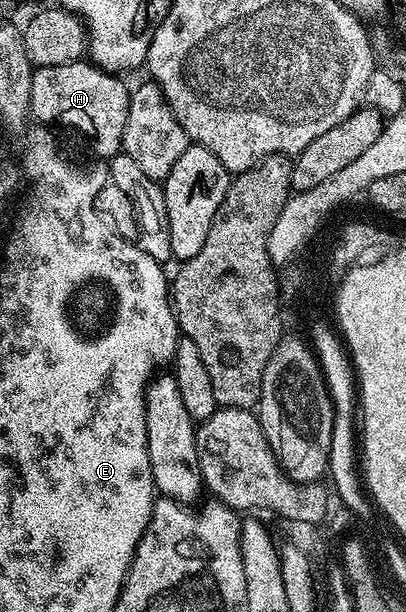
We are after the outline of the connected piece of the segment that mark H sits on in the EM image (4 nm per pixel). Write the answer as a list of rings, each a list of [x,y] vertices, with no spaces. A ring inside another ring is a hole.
[[[86,59],[74,60],[65,66],[35,68],[31,73],[29,113],[39,124],[60,124],[71,132],[80,132],[83,140],[99,156],[119,155],[123,146],[125,118],[129,114],[131,92],[118,75],[104,72]]]

